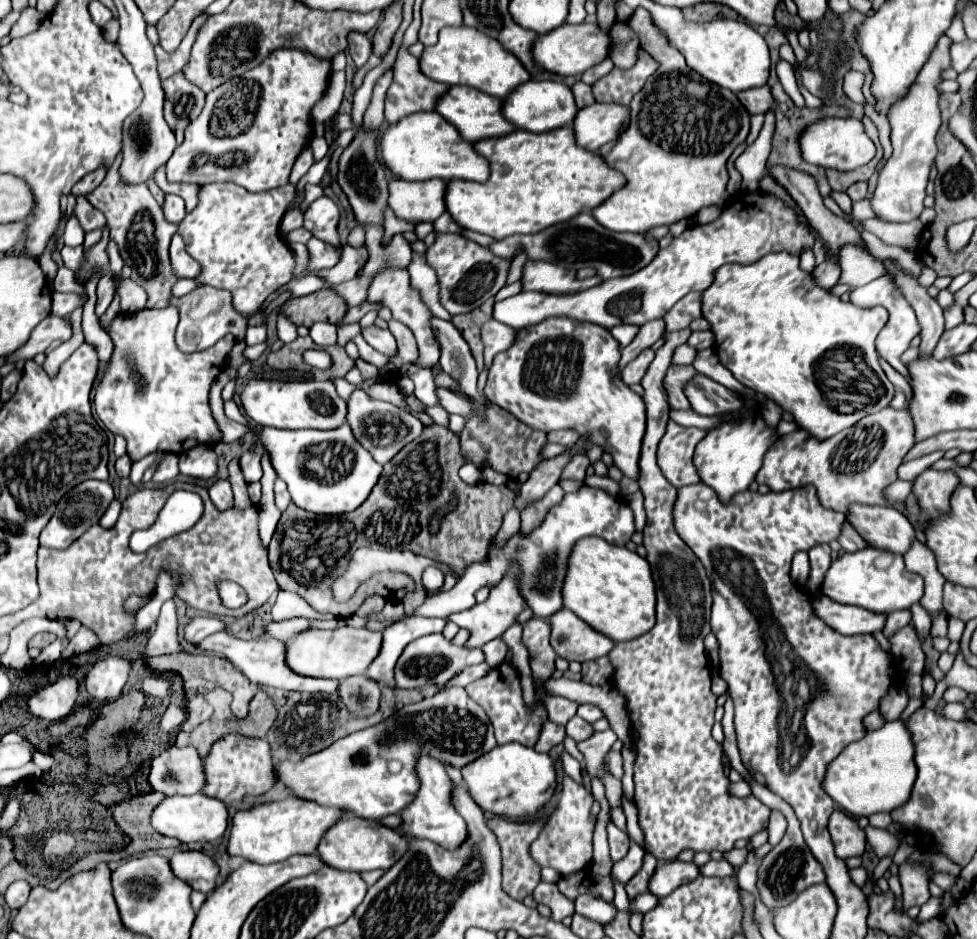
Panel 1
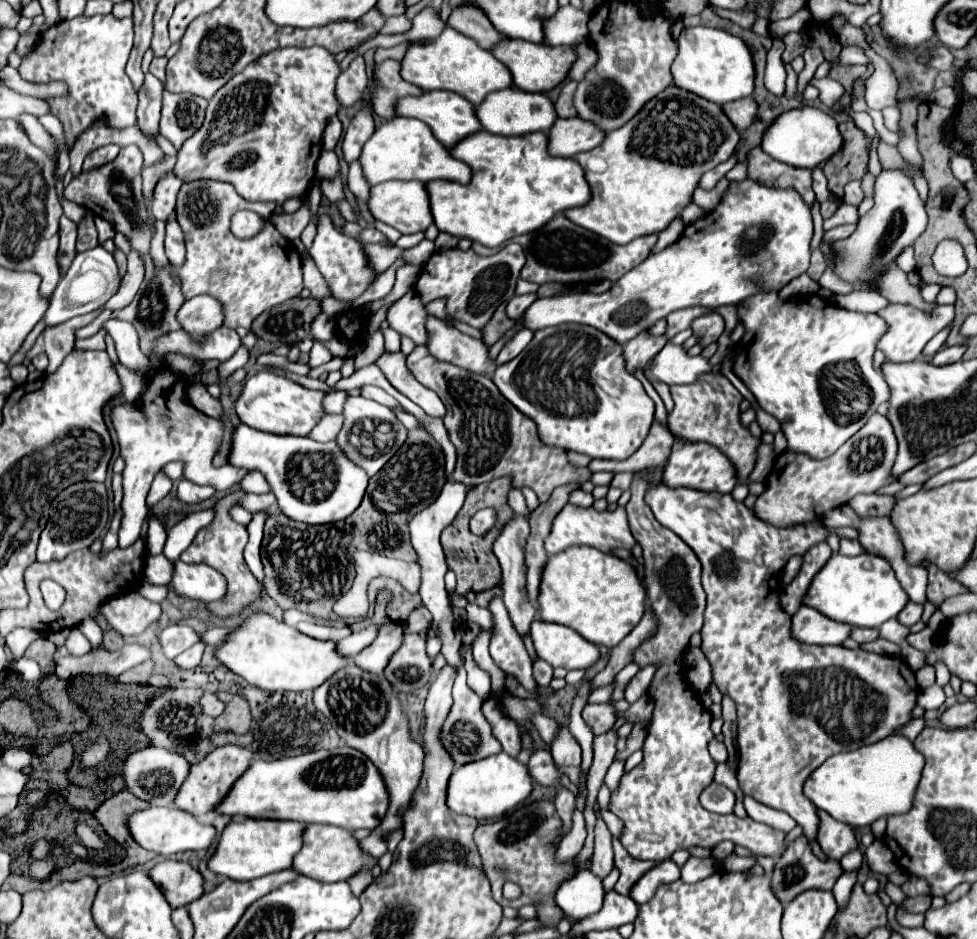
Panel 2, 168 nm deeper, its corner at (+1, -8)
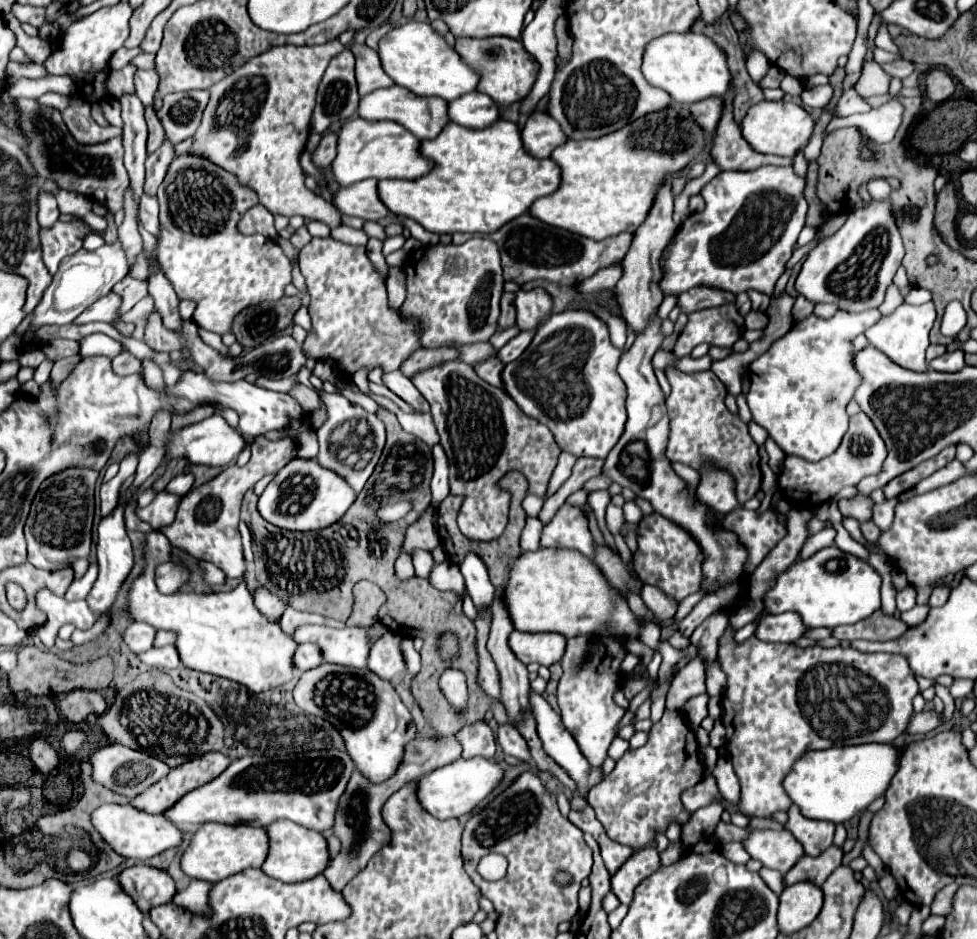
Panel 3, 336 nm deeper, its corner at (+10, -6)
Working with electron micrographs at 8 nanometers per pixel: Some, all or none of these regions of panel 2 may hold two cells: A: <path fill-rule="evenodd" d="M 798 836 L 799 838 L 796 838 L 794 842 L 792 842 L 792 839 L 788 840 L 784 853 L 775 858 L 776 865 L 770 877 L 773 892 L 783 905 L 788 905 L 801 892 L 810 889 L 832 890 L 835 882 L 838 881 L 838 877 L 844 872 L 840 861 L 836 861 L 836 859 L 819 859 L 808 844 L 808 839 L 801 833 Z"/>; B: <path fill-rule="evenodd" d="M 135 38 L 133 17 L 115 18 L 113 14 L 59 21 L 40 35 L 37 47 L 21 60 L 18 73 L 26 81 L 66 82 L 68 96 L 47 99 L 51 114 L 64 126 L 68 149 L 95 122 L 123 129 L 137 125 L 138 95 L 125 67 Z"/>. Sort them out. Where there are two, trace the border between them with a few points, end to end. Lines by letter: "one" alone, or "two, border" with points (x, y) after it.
A: one
B: one

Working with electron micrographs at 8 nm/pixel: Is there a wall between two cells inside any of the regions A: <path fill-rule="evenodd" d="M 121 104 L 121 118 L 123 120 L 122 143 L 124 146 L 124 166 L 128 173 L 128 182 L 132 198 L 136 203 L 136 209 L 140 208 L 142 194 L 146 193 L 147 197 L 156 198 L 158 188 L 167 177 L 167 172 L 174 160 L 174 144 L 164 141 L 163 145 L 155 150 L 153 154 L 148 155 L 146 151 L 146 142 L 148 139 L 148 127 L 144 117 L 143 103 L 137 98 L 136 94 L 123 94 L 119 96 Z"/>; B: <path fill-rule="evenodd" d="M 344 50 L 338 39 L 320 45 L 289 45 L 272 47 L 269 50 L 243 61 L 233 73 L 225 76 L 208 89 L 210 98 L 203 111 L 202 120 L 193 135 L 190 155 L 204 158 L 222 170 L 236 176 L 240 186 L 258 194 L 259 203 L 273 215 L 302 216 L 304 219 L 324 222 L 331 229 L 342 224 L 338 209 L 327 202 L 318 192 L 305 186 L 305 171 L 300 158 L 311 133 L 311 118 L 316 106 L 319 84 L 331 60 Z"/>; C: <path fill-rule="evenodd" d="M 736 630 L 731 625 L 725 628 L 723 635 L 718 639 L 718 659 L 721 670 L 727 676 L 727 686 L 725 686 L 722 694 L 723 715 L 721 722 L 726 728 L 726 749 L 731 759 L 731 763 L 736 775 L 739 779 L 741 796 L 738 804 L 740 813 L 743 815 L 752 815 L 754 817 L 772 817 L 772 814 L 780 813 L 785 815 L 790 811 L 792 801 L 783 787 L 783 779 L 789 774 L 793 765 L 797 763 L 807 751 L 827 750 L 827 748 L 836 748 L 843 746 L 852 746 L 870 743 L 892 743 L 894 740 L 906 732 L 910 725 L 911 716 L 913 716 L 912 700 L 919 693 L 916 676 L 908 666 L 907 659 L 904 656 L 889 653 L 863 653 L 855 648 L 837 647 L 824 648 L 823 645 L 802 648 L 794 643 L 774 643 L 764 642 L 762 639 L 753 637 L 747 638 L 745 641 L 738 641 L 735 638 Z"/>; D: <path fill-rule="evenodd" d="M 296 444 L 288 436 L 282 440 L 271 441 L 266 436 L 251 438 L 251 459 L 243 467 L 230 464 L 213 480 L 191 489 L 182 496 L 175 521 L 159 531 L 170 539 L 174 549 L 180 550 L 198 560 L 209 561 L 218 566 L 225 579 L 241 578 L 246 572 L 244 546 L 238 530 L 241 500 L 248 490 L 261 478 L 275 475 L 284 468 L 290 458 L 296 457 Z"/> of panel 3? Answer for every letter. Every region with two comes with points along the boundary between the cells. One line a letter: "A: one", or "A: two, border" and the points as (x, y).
A: two, border (147, 154), (144, 162), (144, 192)
B: one
C: one
D: one

